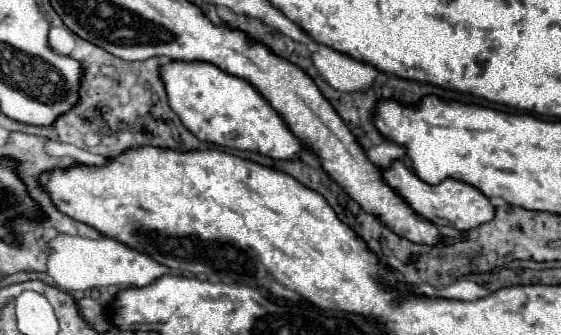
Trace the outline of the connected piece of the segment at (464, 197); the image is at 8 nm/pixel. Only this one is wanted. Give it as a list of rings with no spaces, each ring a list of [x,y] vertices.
[[[395,161],[393,167],[383,169],[383,177],[387,185],[391,185],[413,207],[415,213],[435,225],[447,225],[461,231],[469,231],[483,223],[489,223],[495,217],[495,207],[491,205],[491,201],[473,185],[461,183],[457,179],[445,179],[439,185],[427,185],[401,161]]]

